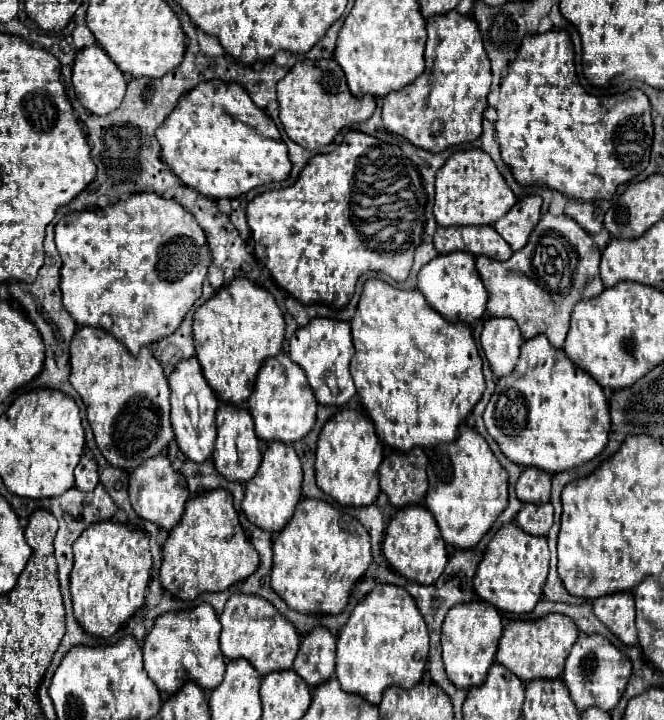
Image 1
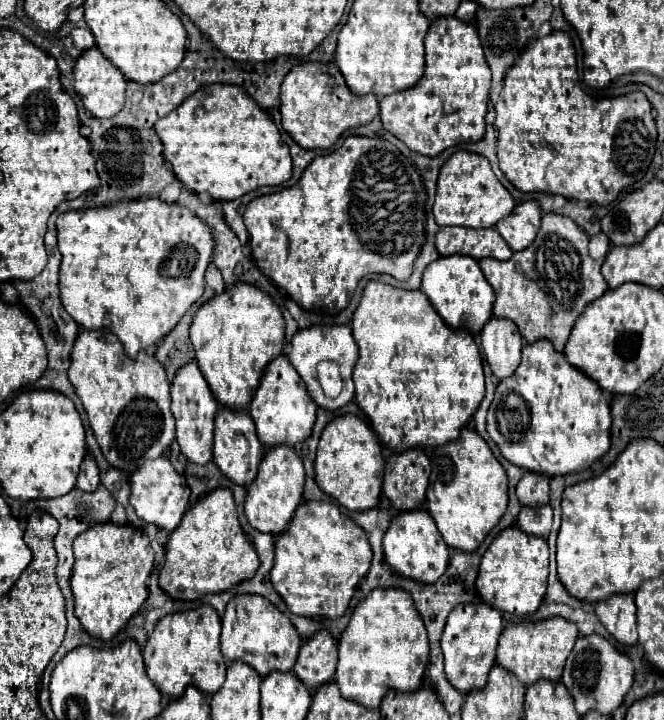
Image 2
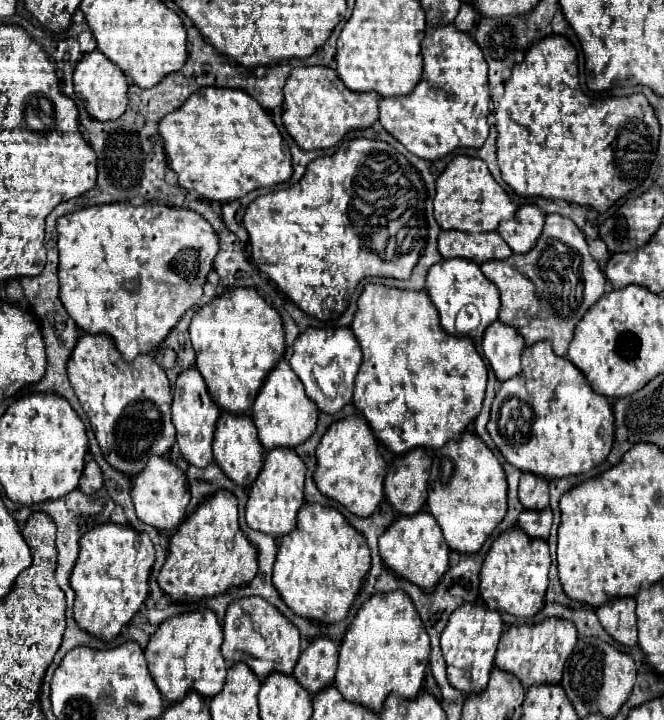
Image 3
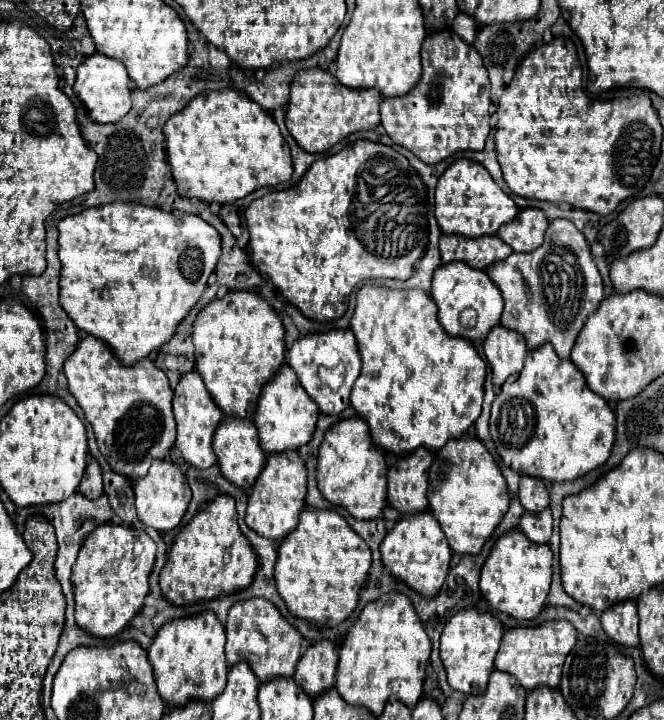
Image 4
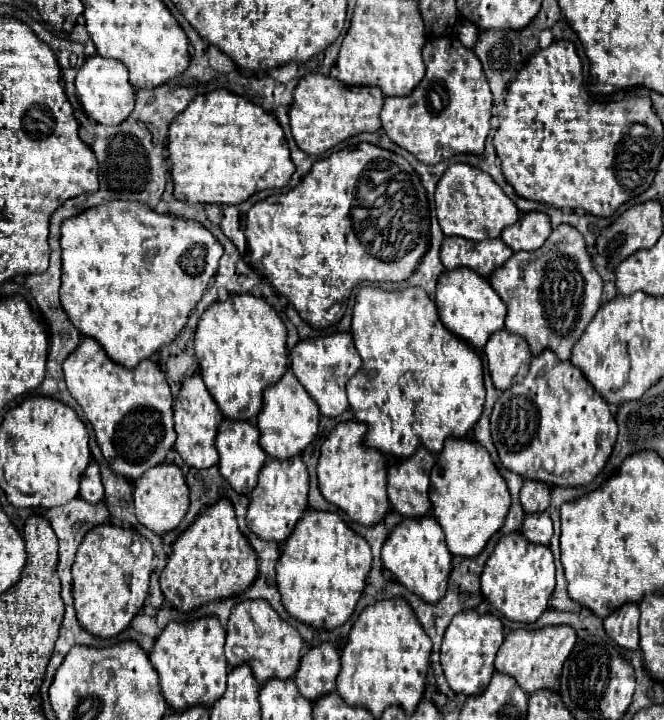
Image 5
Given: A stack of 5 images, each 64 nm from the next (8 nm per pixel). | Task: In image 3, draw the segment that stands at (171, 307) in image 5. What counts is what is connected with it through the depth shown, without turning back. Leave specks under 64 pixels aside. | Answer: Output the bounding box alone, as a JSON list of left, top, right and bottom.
[56,202,218,360]

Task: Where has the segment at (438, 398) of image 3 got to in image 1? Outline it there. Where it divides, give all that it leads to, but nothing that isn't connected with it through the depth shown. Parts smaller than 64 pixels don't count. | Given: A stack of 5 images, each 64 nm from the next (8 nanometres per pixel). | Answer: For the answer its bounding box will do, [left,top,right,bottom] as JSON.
[350,280,484,451]

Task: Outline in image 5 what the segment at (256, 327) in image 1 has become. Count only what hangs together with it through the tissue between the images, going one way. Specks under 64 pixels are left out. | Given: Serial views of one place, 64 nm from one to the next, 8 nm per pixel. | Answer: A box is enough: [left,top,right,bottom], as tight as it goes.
[194,294,288,420]

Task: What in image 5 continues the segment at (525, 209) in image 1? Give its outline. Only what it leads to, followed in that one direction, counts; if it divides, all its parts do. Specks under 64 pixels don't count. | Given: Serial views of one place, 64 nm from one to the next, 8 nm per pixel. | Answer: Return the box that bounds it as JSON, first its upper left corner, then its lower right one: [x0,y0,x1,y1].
[502,212,552,250]

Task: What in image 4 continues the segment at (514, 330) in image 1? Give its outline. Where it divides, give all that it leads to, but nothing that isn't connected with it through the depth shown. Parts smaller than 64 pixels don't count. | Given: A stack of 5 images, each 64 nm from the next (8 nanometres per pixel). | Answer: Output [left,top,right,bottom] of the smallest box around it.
[484,326,526,386]

